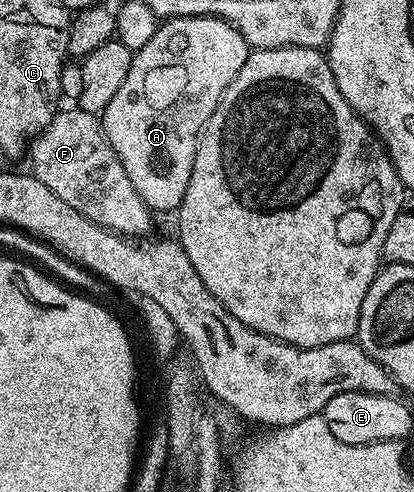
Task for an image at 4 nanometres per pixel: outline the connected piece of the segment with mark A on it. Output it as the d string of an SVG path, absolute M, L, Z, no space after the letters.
M173 16L164 19L149 42L133 52L129 72L125 74L125 80L121 82L121 86L117 86L117 94L113 94L113 98L109 98L109 104L101 113L101 123L109 146L117 154L121 166L125 166L125 174L129 174L129 182L133 182L133 190L137 190L137 194L146 202L152 213L174 213L181 206L181 202L185 198L185 190L189 190L189 174L193 174L193 158L197 154L199 136L203 132L203 127L209 122L213 110L217 110L217 102L221 102L229 82L233 82L233 78L237 78L241 66L245 66L248 55L247 40L233 27L230 20L222 20L219 16Z

